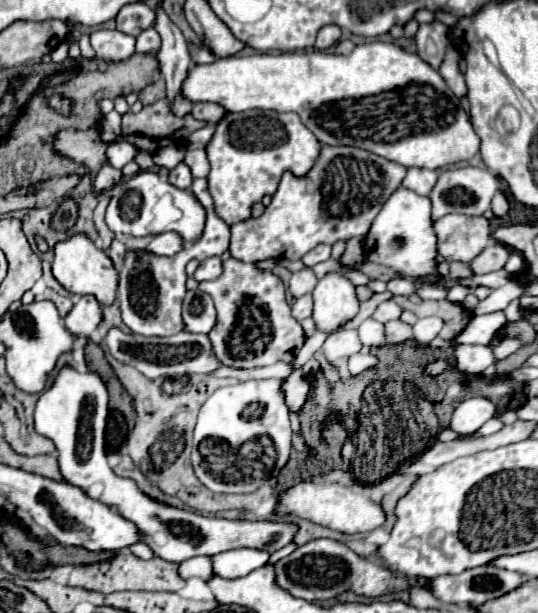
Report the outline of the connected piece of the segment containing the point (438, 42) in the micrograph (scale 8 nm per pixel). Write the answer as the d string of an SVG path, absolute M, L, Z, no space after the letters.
M441 21L423 23L419 25L419 31L415 35L417 53L423 61L427 61L431 67L439 69L445 49L449 45L449 27Z

